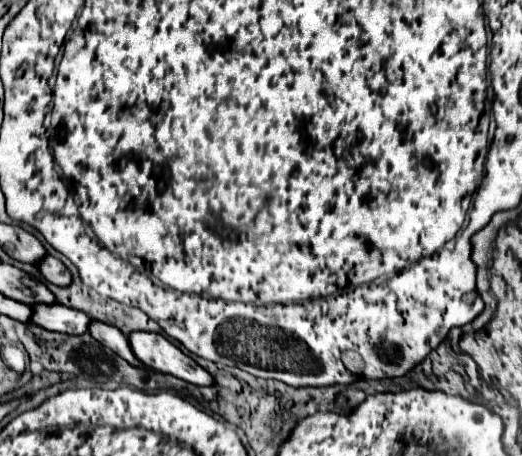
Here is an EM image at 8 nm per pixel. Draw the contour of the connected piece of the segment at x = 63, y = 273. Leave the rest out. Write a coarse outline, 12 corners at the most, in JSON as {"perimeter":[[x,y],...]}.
{"perimeter":[[53,256],[39,264],[39,272],[55,286],[69,286],[71,272]]}

